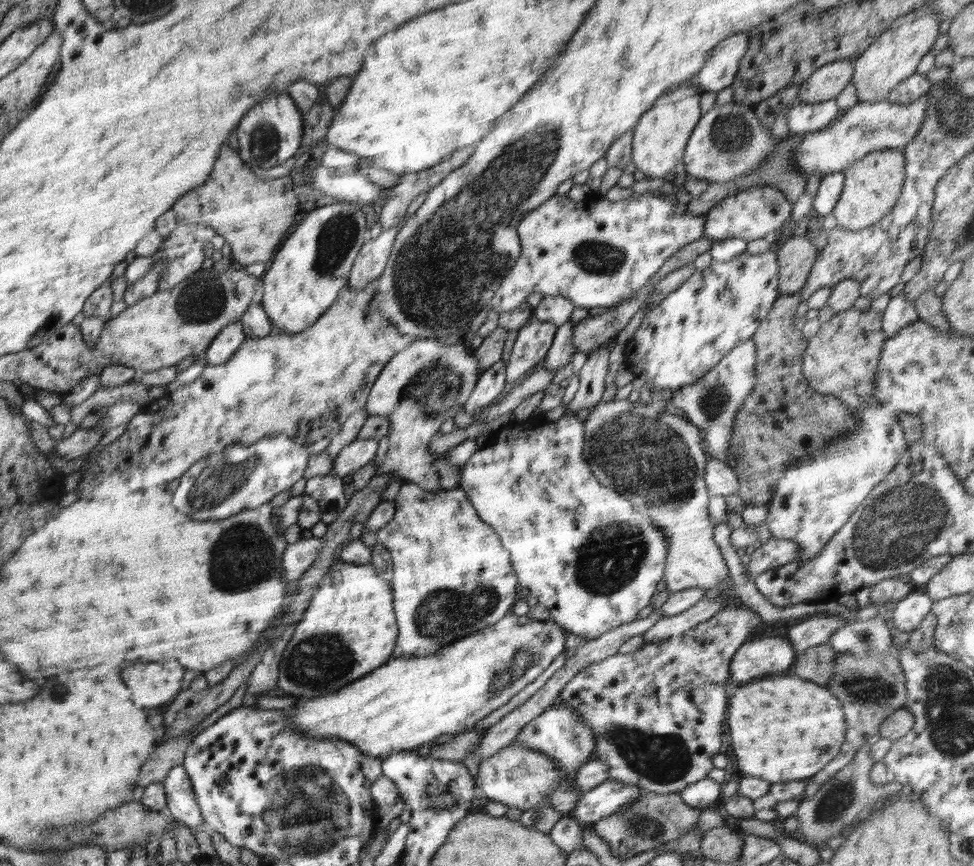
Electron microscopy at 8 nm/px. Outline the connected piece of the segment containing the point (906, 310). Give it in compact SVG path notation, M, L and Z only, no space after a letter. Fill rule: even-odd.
M900 293L892 298L888 298L888 303L882 313L881 327L882 332L889 339L898 330L906 328L909 324L919 320L918 311L912 301L908 300L904 294Z

